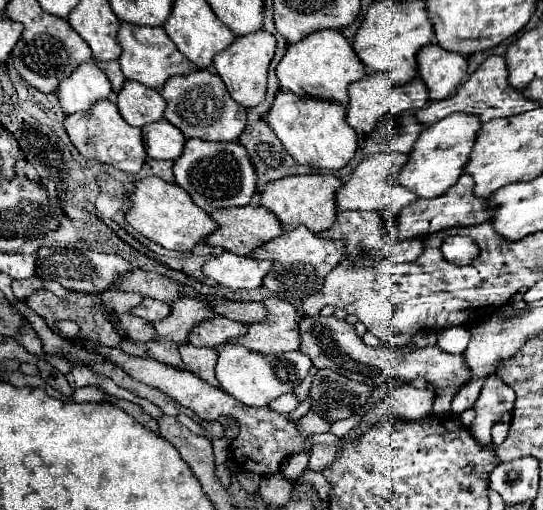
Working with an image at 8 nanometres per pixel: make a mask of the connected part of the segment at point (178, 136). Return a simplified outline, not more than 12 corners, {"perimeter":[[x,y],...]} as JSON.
{"perimeter":[[166,119],[142,129],[152,159],[178,159],[186,137]]}

